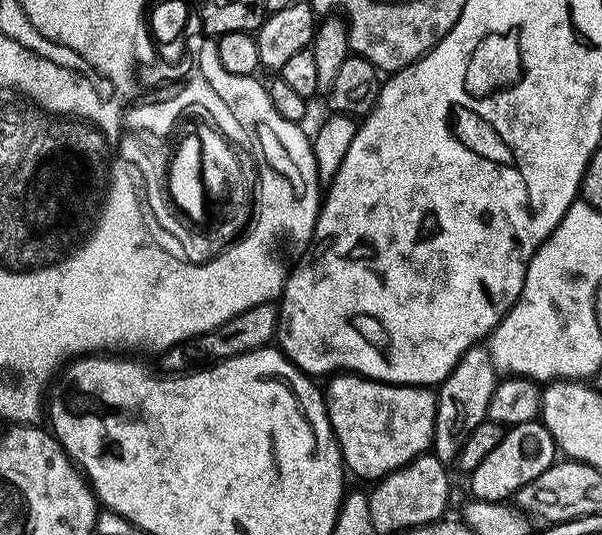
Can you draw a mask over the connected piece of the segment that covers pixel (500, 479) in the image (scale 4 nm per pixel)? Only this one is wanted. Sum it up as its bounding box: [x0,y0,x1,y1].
[469,419,555,501]

